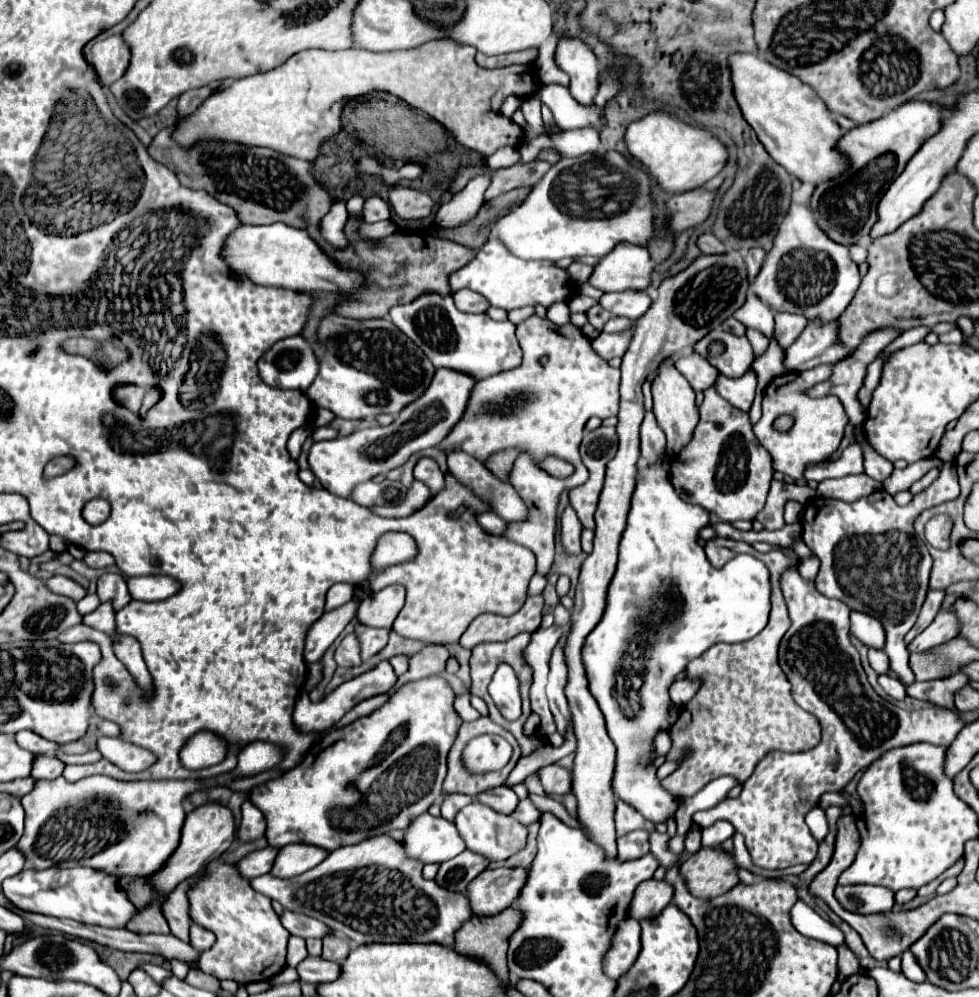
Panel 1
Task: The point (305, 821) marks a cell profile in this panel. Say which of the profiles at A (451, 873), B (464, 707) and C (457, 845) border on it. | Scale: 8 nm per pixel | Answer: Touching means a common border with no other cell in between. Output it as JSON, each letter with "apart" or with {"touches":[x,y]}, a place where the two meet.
{"A":"apart","B":{"touches":[456,710]},"C":{"touches":[413,817]}}

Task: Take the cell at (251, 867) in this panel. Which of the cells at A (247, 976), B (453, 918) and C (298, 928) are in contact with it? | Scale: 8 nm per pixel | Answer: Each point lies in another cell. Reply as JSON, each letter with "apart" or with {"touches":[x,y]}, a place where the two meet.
{"A":{"touches":[242,874]},"B":{"touches":[259,875]},"C":"apart"}

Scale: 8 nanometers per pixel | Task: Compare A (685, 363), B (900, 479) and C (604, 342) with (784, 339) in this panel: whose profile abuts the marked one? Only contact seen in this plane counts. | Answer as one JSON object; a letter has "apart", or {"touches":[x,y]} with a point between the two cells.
{"A":"apart","B":"apart","C":"apart"}

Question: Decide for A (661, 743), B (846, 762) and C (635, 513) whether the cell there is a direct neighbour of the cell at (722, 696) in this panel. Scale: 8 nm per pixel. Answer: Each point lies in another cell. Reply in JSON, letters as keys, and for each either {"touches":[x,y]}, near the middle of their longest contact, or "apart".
{"A":{"touches":[669,742]},"B":{"touches":[786,677]},"C":{"touches":[770,599]}}

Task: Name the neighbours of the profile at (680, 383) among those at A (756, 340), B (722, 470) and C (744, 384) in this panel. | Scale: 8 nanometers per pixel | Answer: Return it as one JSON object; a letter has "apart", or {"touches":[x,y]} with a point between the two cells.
{"A":"apart","B":{"touches":[691,435]},"C":"apart"}

